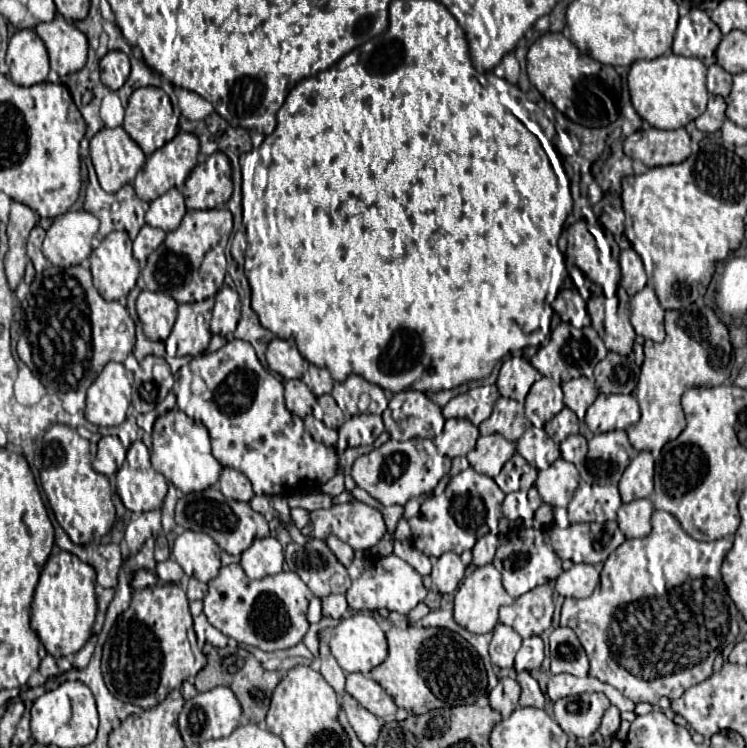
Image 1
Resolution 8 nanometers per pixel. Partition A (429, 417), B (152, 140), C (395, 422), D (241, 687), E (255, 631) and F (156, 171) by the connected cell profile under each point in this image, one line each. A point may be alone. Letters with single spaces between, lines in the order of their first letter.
A C
B
D
E
F

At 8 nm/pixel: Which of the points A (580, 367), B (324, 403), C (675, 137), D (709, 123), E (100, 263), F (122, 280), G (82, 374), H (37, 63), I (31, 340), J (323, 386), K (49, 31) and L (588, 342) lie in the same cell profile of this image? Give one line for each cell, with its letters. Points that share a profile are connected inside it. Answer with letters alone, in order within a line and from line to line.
A L
B
C
D
E F
G I
H
J
K

